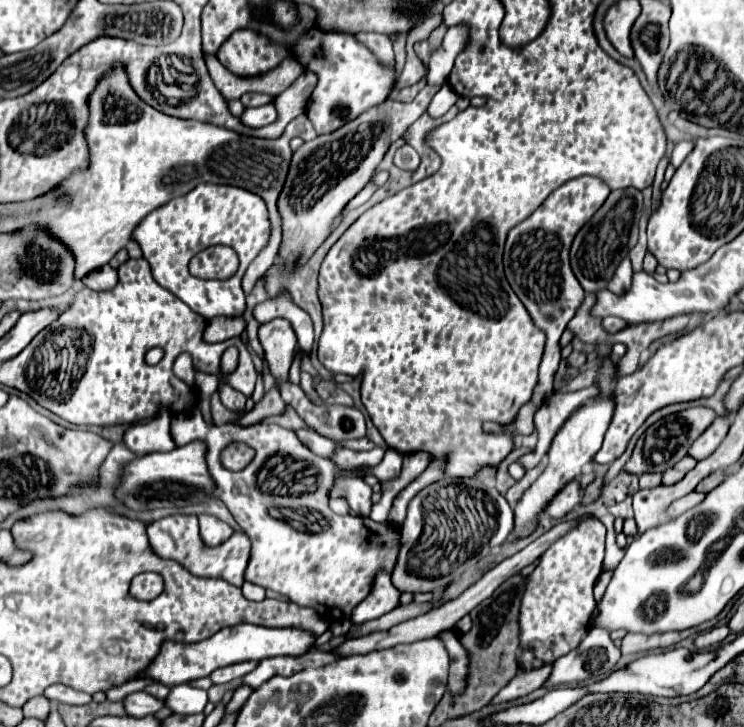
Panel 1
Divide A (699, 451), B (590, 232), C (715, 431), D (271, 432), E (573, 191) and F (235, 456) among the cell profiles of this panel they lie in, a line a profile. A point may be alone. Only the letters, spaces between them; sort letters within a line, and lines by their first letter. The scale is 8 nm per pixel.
A C
B
D
E
F

